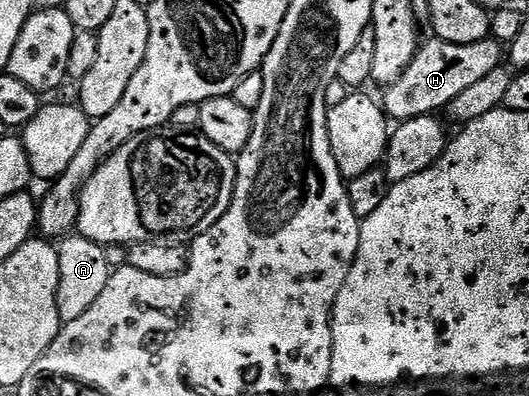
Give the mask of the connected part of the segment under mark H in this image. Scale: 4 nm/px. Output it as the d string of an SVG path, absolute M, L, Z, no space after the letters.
M429 39L418 48L411 67L395 83L384 90L383 108L394 122L400 123L419 116L436 114L436 109L444 110L457 95L467 87L486 78L495 68L503 65L503 46L501 42L486 39L479 43L447 43Z

